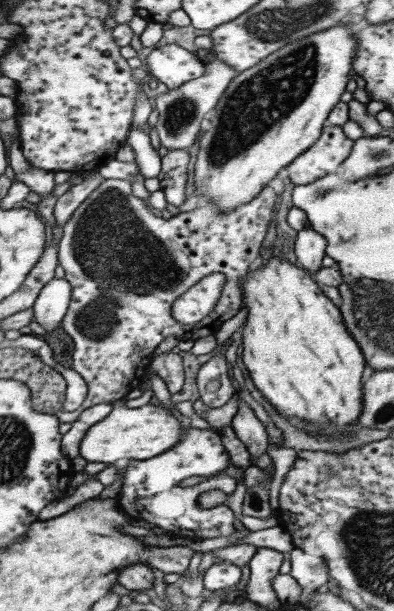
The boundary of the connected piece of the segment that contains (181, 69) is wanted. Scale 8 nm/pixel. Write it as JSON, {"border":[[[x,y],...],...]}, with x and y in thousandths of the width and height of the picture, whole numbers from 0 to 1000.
{"border":[[[452,72],[393,75],[368,83],[358,93],[381,124],[426,147],[510,124],[518,116],[518,101]]]}

